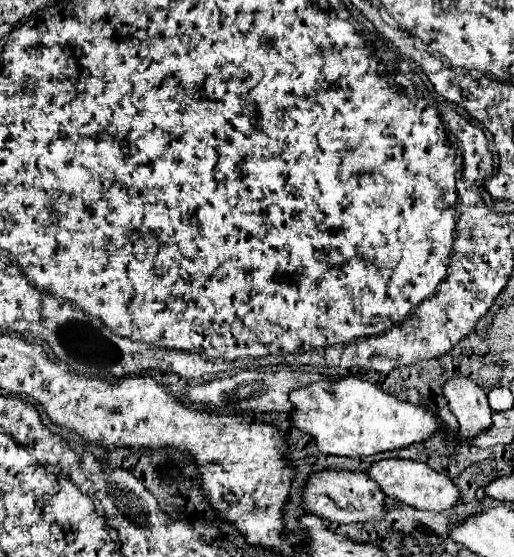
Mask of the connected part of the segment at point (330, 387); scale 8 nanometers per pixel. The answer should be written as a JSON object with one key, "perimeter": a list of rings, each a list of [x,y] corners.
{"perimeter":[[[358,376],[300,386],[290,392],[290,402],[294,404],[294,410],[290,412],[292,426],[308,434],[324,454],[348,458],[374,456],[378,452],[406,448],[412,442],[422,442],[440,430],[436,414],[422,410],[418,404],[400,402]]]}

